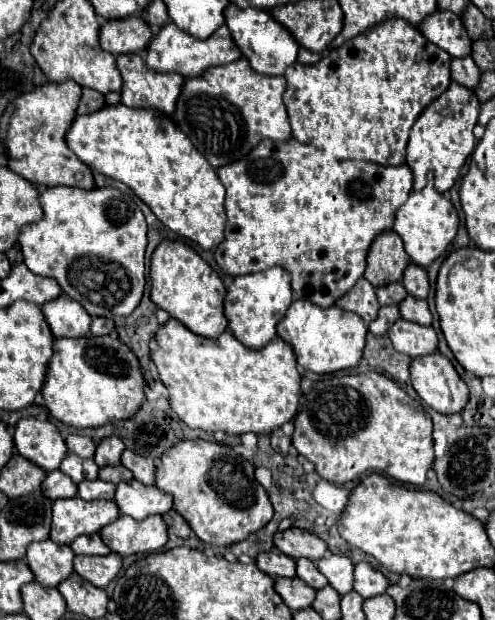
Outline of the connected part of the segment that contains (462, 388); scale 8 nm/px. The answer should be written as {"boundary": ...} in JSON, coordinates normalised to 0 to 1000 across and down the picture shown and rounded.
{"boundary":[[[887,566],[834,579],[826,611],[842,637],[887,666],[927,666],[947,647],[939,615],[923,605],[915,585]]]}

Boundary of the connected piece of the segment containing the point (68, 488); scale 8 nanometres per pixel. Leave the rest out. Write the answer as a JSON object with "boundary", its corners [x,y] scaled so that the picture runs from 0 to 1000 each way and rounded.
{"boundary":[[[119,756],[95,763],[91,779],[83,779],[83,789],[87,789],[87,795],[103,808],[123,805],[123,802],[147,802],[147,798],[156,798],[156,782],[139,773],[139,766],[123,763]]]}

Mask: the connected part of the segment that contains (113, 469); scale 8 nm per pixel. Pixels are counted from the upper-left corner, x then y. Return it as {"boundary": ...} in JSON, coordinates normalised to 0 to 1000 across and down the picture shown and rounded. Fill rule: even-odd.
{"boundary":[[[220,750],[220,753],[204,753],[200,756],[200,773],[204,776],[224,776],[224,779],[240,779],[253,773],[269,773],[265,760],[253,756],[248,750]]]}

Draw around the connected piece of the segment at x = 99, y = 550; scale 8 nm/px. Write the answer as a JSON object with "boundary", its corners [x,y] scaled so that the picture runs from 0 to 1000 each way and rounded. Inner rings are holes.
{"boundary":[[[164,863],[143,876],[152,895],[220,895],[224,885],[208,876],[208,869],[192,863]]]}

